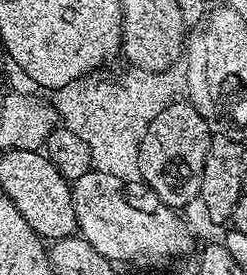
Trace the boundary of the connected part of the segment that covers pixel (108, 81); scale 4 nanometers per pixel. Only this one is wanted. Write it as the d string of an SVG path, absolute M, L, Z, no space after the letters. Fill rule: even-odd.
M101 72L84 74L79 80L71 80L71 84L54 90L51 94L51 105L56 111L60 125L64 127L64 129L75 132L75 136L79 136L79 140L83 140L83 144L87 144L87 148L91 152L92 169L103 172L107 176L118 177L119 180L125 183L141 181L141 173L139 172L139 144L143 140L143 135L147 132L147 128L151 128L151 120L155 120L155 116L159 116L159 112L163 112L163 108L168 106L171 101L171 95L169 95L167 91L157 90L158 79L154 77L154 75L140 72L128 73L129 74L113 74L110 78L104 78L104 73Z

